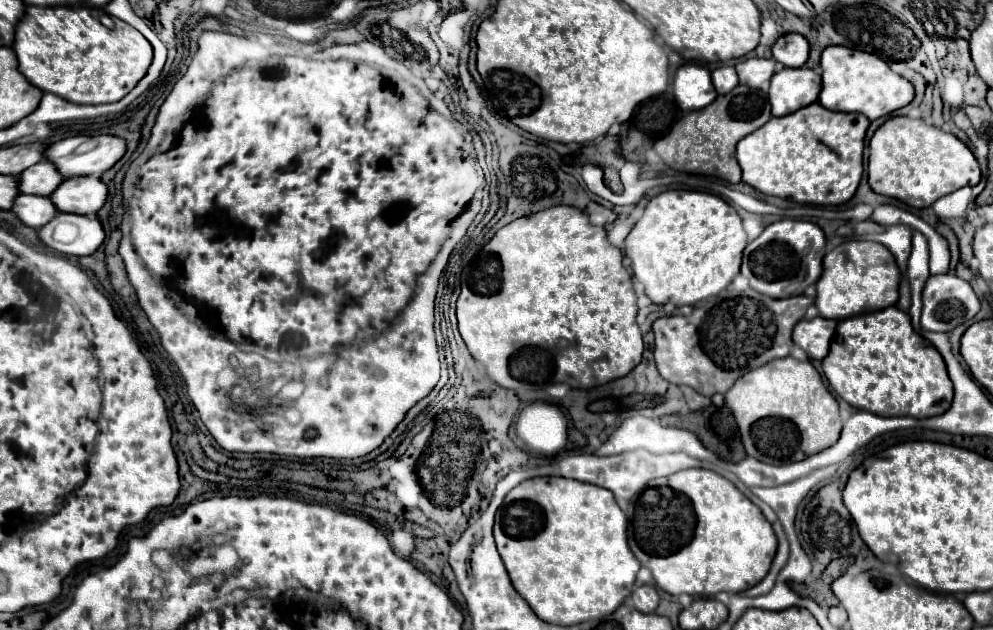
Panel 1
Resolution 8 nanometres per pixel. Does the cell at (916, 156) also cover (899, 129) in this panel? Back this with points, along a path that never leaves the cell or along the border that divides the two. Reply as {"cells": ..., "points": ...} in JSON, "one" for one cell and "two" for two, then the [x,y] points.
{"cells":"one","points":[[908,147]]}

